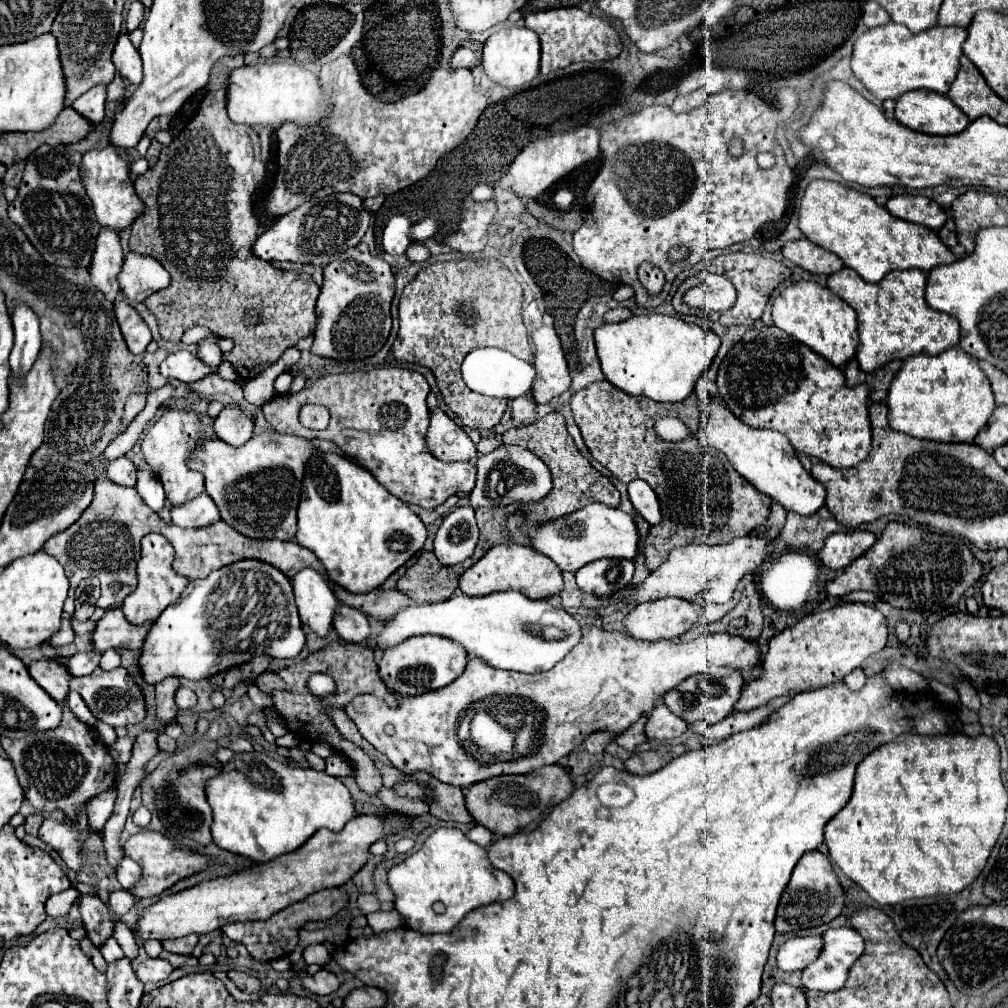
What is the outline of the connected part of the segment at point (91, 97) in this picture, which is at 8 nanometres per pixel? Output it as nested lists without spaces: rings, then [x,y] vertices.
[[[105,86],[91,88],[81,98],[77,98],[71,108],[79,112],[85,120],[89,120],[93,126],[97,126],[105,118]]]

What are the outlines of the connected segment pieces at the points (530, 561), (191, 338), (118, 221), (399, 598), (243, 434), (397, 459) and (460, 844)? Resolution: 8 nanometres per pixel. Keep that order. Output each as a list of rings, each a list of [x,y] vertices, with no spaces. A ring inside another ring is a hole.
[[[497,544],[477,564],[459,578],[459,590],[467,596],[487,596],[491,592],[517,590],[527,598],[549,598],[563,590],[563,576],[555,562],[529,546]]]
[[[193,326],[193,328],[189,328],[189,330],[183,334],[181,342],[183,342],[183,344],[195,344],[195,342],[199,342],[203,336],[207,336],[207,334],[209,334],[207,328],[203,328],[203,326]]]
[[[145,134],[137,146],[131,148],[131,150],[117,148],[117,146],[109,144],[103,150],[91,150],[91,152],[83,154],[83,172],[85,172],[83,184],[87,188],[87,194],[89,194],[91,202],[93,202],[97,222],[103,228],[111,228],[115,232],[121,232],[121,230],[129,228],[135,222],[135,218],[139,218],[143,214],[145,206],[141,202],[141,198],[135,194],[135,190],[133,190],[133,180],[129,176],[129,166],[137,158],[145,156],[150,143],[151,138]]]
[[[323,576],[323,578],[329,582],[329,586],[333,588],[335,596],[337,596],[337,600],[341,604],[357,608],[363,614],[373,616],[373,618],[377,618],[381,622],[391,620],[391,616],[395,616],[395,612],[399,612],[399,610],[403,610],[403,608],[407,608],[411,604],[409,596],[405,596],[397,588],[387,590],[387,588],[379,586],[379,588],[373,588],[371,592],[365,592],[365,594],[351,594],[345,588],[333,584],[327,576]]]
[[[225,406],[215,418],[215,434],[231,446],[241,446],[253,436],[253,418],[237,406]]]
[[[387,366],[369,372],[355,370],[341,374],[325,374],[309,388],[303,388],[297,394],[273,396],[269,402],[263,404],[263,414],[279,434],[293,434],[309,440],[323,438],[337,444],[347,456],[355,458],[363,468],[367,468],[377,478],[377,482],[383,484],[393,496],[397,496],[403,502],[417,504],[425,510],[435,510],[439,504],[443,504],[449,496],[457,492],[469,494],[475,486],[477,468],[471,462],[441,462],[429,452],[425,444],[425,434],[429,426],[429,408],[425,402],[427,394],[429,394],[429,384],[419,372],[413,372],[409,368]],[[305,404],[323,404],[331,412],[331,422],[325,430],[305,430],[299,424],[299,410]]]
[[[457,828],[435,830],[425,840],[421,850],[417,850],[405,862],[401,862],[389,870],[389,886],[395,894],[395,910],[403,916],[407,928],[423,932],[423,934],[451,932],[471,910],[491,904],[491,902],[507,900],[513,896],[513,890],[515,890],[513,880],[507,874],[503,874],[491,866],[491,862],[487,858],[487,850],[481,848],[479,844],[467,840],[467,836]],[[437,904],[443,904],[443,912],[437,912]]]

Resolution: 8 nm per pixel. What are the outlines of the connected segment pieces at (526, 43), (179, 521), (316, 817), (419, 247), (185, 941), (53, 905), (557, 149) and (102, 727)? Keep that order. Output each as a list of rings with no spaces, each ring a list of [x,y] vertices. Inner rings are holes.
[[[511,26],[493,32],[483,44],[483,68],[487,76],[509,88],[519,88],[539,74],[539,36],[525,26]]]
[[[205,492],[189,500],[187,504],[173,506],[171,518],[181,528],[203,528],[203,526],[209,526],[221,520],[215,502]]]
[[[253,750],[253,754],[235,754],[227,764],[221,766],[219,776],[207,780],[207,802],[213,810],[213,842],[223,850],[251,858],[253,862],[267,862],[287,852],[293,852],[319,828],[341,830],[355,816],[353,798],[347,786],[339,782],[339,778],[333,778],[325,772],[317,772],[313,768],[295,768],[291,764],[281,764],[279,760],[273,760],[265,752],[257,750]]]
[[[413,242],[413,244],[407,248],[405,256],[407,256],[411,262],[425,262],[431,254],[429,254],[429,248],[427,248],[427,246]]]
[[[177,938],[177,940],[163,940],[163,950],[173,954],[191,954],[197,944],[197,938]]]
[[[74,887],[68,888],[61,892],[61,894],[55,894],[47,900],[47,916],[51,918],[61,918],[68,914],[72,904],[76,902],[80,893]]]
[[[579,126],[565,134],[553,134],[547,138],[533,140],[517,154],[517,158],[509,166],[509,174],[513,178],[511,188],[521,198],[537,198],[559,178],[563,178],[577,166],[581,166],[597,156],[599,156],[599,132],[597,132],[597,128],[591,128],[591,126]]]
[[[97,722],[97,724],[95,724],[95,730],[101,734],[101,738],[105,740],[105,744],[115,744],[115,740],[117,740],[117,734],[115,734],[115,730],[113,730],[109,724]]]

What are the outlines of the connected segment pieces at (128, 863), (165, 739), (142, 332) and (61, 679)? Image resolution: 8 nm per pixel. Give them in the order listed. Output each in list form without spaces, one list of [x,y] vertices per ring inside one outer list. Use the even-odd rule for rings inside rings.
[[[123,858],[117,864],[117,880],[123,888],[131,888],[139,880],[139,866],[133,860]]]
[[[161,732],[161,734],[157,736],[157,746],[159,746],[161,752],[167,752],[167,754],[171,754],[171,752],[177,750],[177,742],[175,742],[173,738],[169,738],[165,732]]]
[[[115,302],[115,316],[117,316],[117,324],[123,332],[125,344],[129,348],[131,354],[143,354],[147,344],[151,342],[151,330],[145,324],[145,320],[141,318],[141,314],[129,304],[129,302]]]
[[[47,658],[35,660],[29,664],[29,674],[55,702],[63,702],[67,698],[71,674],[59,662]]]

